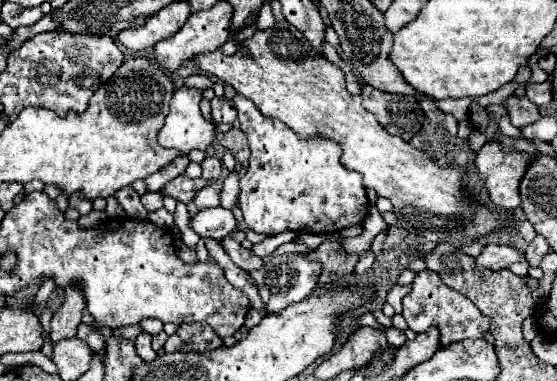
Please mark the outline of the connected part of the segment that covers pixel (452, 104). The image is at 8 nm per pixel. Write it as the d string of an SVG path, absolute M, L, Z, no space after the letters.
M468 97L460 99L434 100L434 104L436 104L438 109L444 113L454 115L458 121L467 119L470 103L471 98Z

